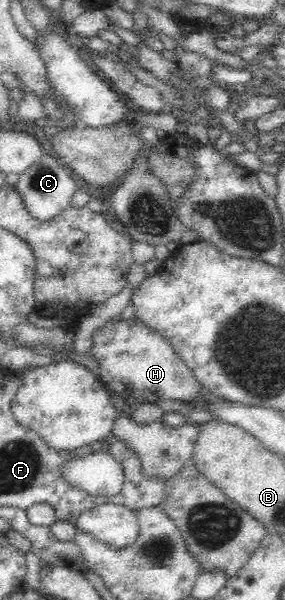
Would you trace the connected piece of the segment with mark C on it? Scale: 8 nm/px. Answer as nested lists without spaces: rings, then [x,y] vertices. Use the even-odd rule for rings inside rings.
[[[46,151],[32,166],[19,175],[16,189],[21,193],[25,206],[34,217],[38,217],[40,221],[46,220],[71,205],[71,199],[77,186],[70,174],[71,171],[64,164],[61,164],[59,157]]]

